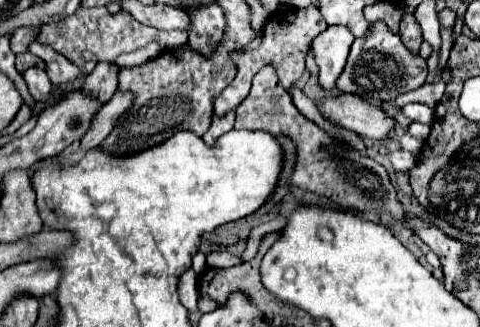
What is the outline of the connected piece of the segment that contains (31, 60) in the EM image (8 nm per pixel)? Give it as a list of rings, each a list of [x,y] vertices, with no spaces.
[[[25,52],[25,54],[19,54],[19,56],[17,56],[17,70],[21,72],[23,68],[29,68],[29,66],[39,66],[39,68],[45,68],[41,58],[37,58],[37,56],[29,54],[29,52]]]

